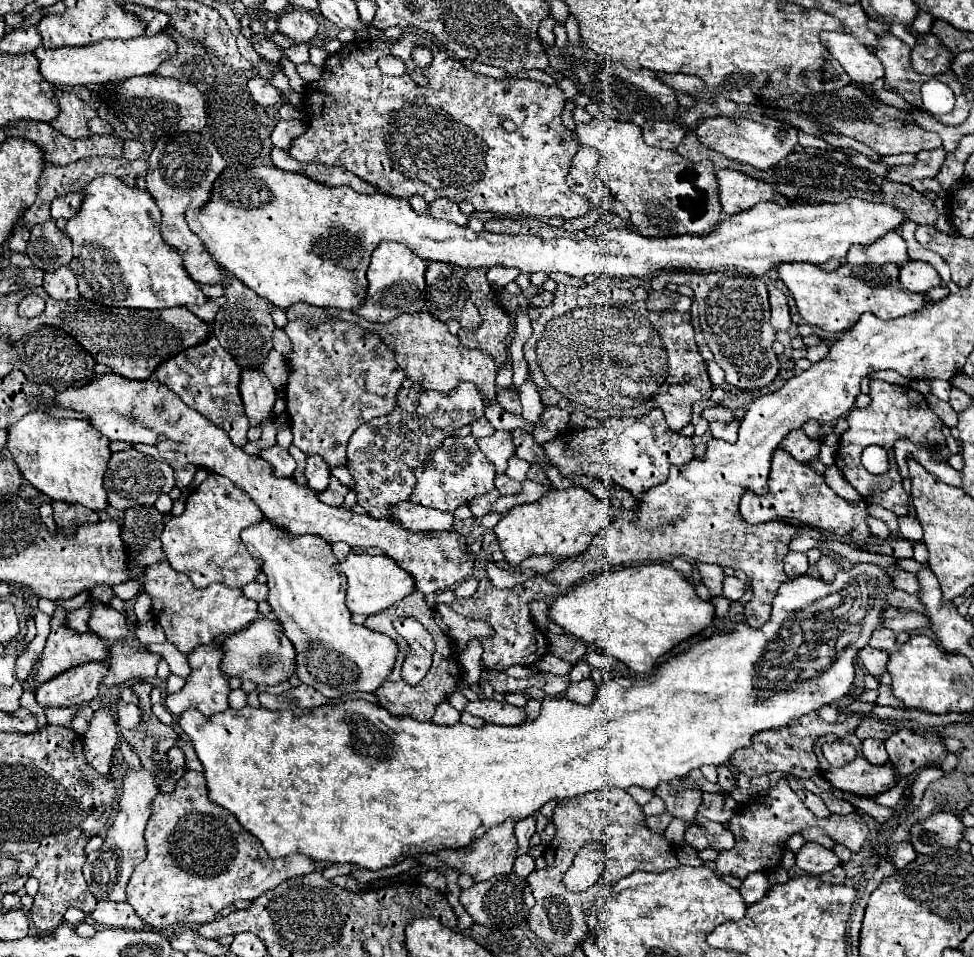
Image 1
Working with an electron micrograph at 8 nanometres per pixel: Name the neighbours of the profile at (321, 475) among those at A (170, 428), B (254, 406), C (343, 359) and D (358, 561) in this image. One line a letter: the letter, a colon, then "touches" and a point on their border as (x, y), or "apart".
A: touches (312, 488)
B: apart
C: touches (320, 459)
D: apart

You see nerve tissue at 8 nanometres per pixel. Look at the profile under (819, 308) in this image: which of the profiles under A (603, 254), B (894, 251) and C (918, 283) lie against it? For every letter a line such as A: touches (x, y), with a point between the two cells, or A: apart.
A: touches (797, 262)
B: touches (891, 262)
C: touches (906, 286)

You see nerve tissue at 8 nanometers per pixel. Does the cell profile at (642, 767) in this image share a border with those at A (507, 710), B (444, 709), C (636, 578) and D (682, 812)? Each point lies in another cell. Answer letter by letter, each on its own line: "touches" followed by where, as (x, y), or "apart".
A: touches (504, 725)
B: touches (443, 725)
C: touches (646, 674)
D: touches (665, 783)

